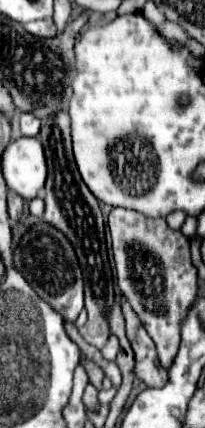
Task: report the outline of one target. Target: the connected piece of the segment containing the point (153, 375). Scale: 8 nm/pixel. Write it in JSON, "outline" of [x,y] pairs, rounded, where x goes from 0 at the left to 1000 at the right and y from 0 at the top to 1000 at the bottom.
{"outline":[[[595,701],[595,729],[615,743],[624,794],[644,799],[663,827],[663,850],[644,874],[673,888],[693,888],[722,907],[790,907],[820,893],[820,864],[780,855],[741,790],[722,785],[722,776],[702,771],[702,762],[683,757],[673,738],[654,734],[654,724],[624,715],[615,701]]]}

